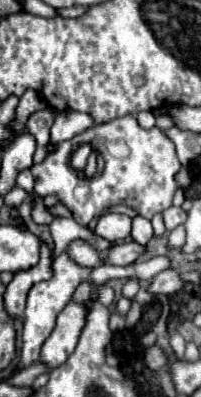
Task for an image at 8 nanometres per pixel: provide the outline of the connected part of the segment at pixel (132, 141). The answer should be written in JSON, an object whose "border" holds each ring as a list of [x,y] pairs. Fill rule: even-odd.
{"border":[[[127,115],[121,119],[113,119],[111,123],[95,125],[85,133],[73,137],[71,141],[59,143],[57,149],[49,153],[43,163],[31,167],[31,173],[35,177],[35,193],[39,197],[55,195],[59,203],[69,209],[71,217],[79,225],[87,227],[91,219],[113,205],[131,207],[137,215],[151,221],[155,213],[161,213],[171,205],[177,191],[175,173],[179,171],[179,167],[181,163],[175,155],[175,147],[159,127],[143,129],[133,115]],[[83,143],[89,143],[105,161],[103,171],[95,173],[93,177],[83,177],[77,169],[69,165],[71,153]],[[79,185],[87,185],[89,193],[85,195],[83,191],[81,195],[81,191],[77,191]]]}

